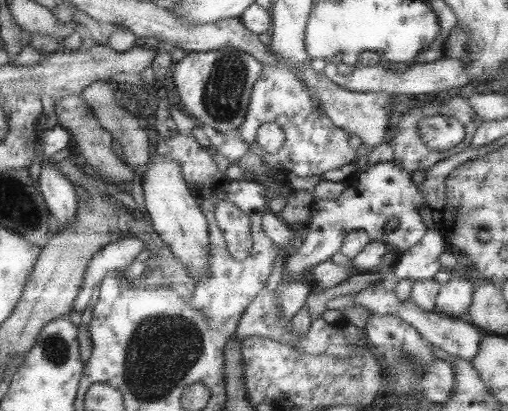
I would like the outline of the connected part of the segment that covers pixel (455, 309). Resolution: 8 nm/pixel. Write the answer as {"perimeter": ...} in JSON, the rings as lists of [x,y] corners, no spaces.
{"perimeter":[[[457,273],[447,284],[440,286],[435,312],[452,318],[466,313],[472,302],[474,288],[468,278]]]}

